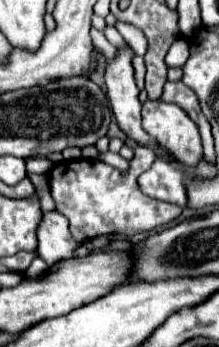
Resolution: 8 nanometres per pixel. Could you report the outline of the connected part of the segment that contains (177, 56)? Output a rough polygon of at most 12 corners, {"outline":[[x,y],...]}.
{"outline":[[178,38],[166,54],[168,66],[184,66],[188,42]]}

